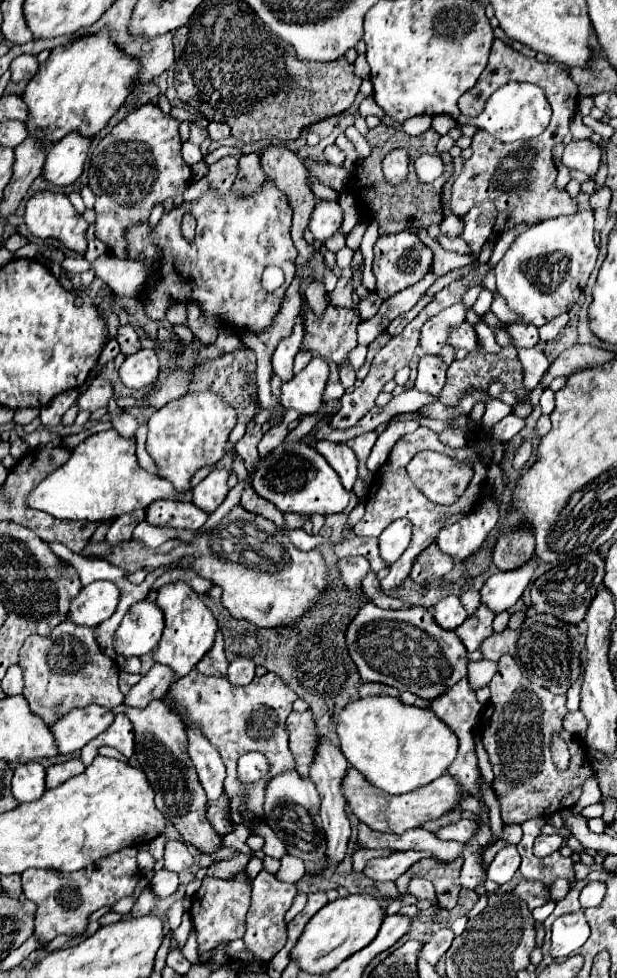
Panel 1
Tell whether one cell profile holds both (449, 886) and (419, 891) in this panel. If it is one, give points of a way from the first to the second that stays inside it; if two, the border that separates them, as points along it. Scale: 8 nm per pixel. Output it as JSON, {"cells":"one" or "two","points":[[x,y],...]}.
{"cells":"two","points":[[408,891],[408,883],[412,877],[418,876],[426,878],[427,880],[430,880],[433,883],[434,889],[436,890],[436,902]]}

